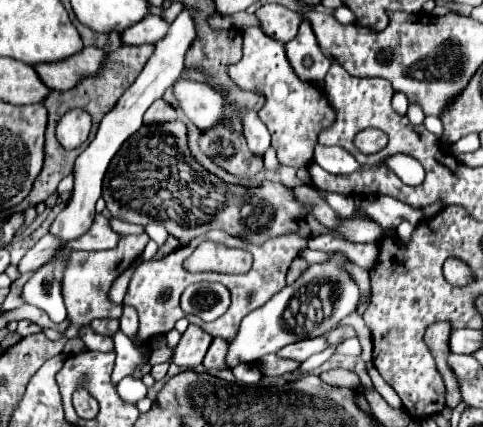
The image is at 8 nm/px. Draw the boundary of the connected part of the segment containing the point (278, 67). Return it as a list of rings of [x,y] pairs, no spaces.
[[[249,26],[243,30],[243,58],[241,62],[229,66],[229,76],[239,88],[253,90],[265,96],[265,106],[259,118],[271,132],[271,144],[277,150],[277,158],[287,166],[309,166],[313,162],[313,146],[317,144],[317,132],[325,124],[333,122],[333,110],[325,102],[323,90],[309,82],[301,82],[291,64],[285,60],[285,44],[273,40],[261,32],[259,26]]]

